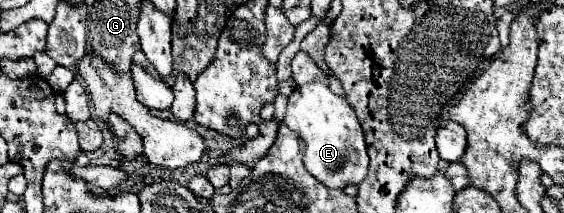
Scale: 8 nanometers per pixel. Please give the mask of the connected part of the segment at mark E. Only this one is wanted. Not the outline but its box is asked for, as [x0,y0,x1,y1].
[282,82,368,190]

